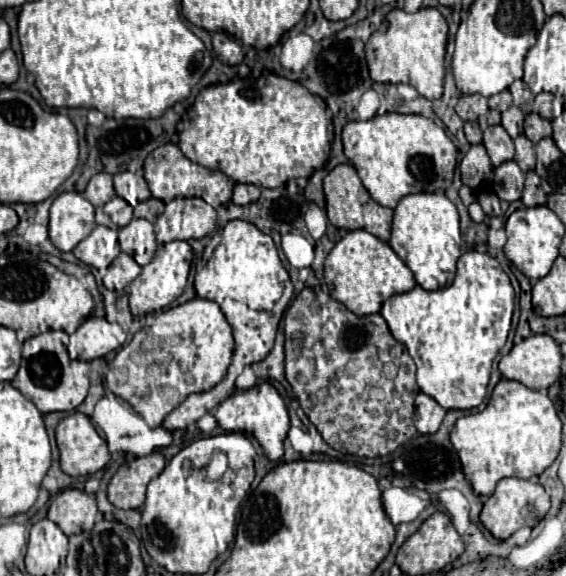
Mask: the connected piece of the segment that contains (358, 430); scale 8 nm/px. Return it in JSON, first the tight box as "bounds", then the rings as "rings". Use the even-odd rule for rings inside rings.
{"bounds":[284,287,420,458],"rings":[[[306,287],[286,310],[284,330],[286,378],[294,390],[294,396],[298,396],[302,410],[334,450],[376,458],[394,452],[414,436],[414,398],[420,392],[416,384],[416,366],[406,348],[394,340],[386,320],[380,314],[356,316],[336,300],[320,304],[316,293]]]}

